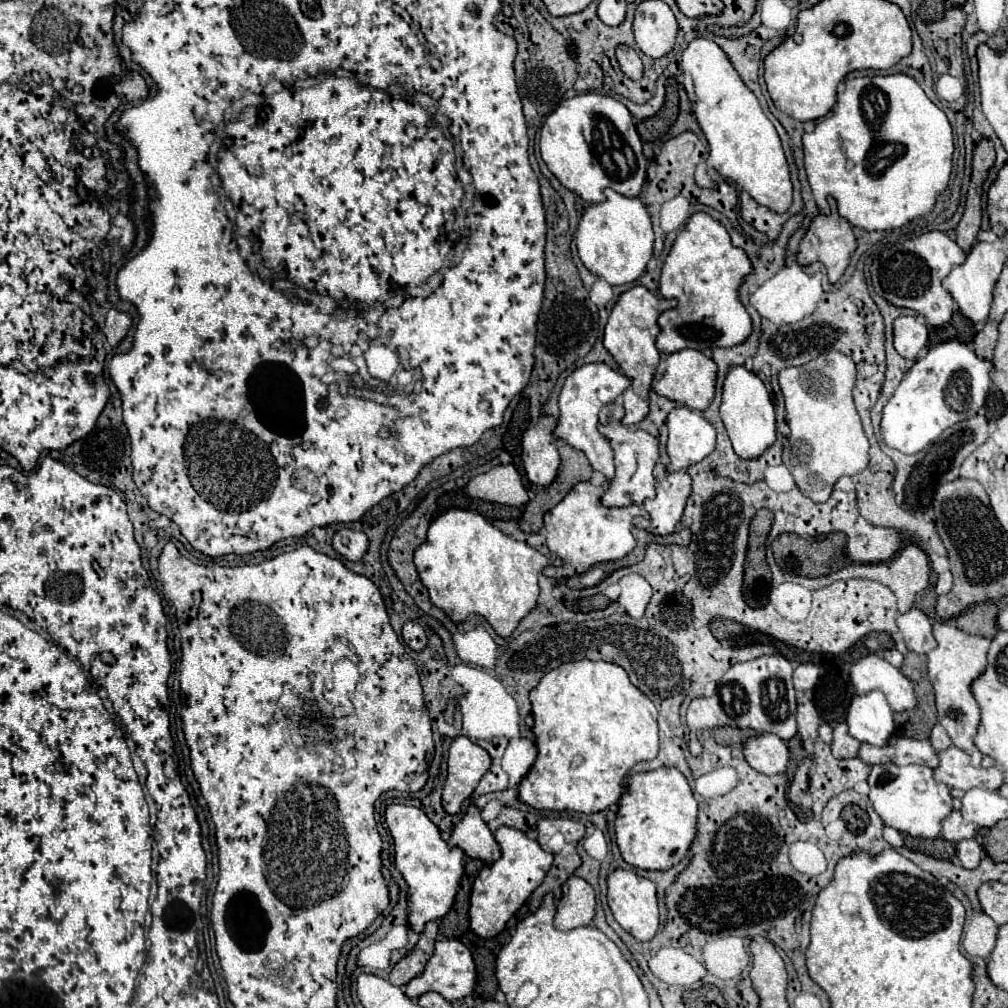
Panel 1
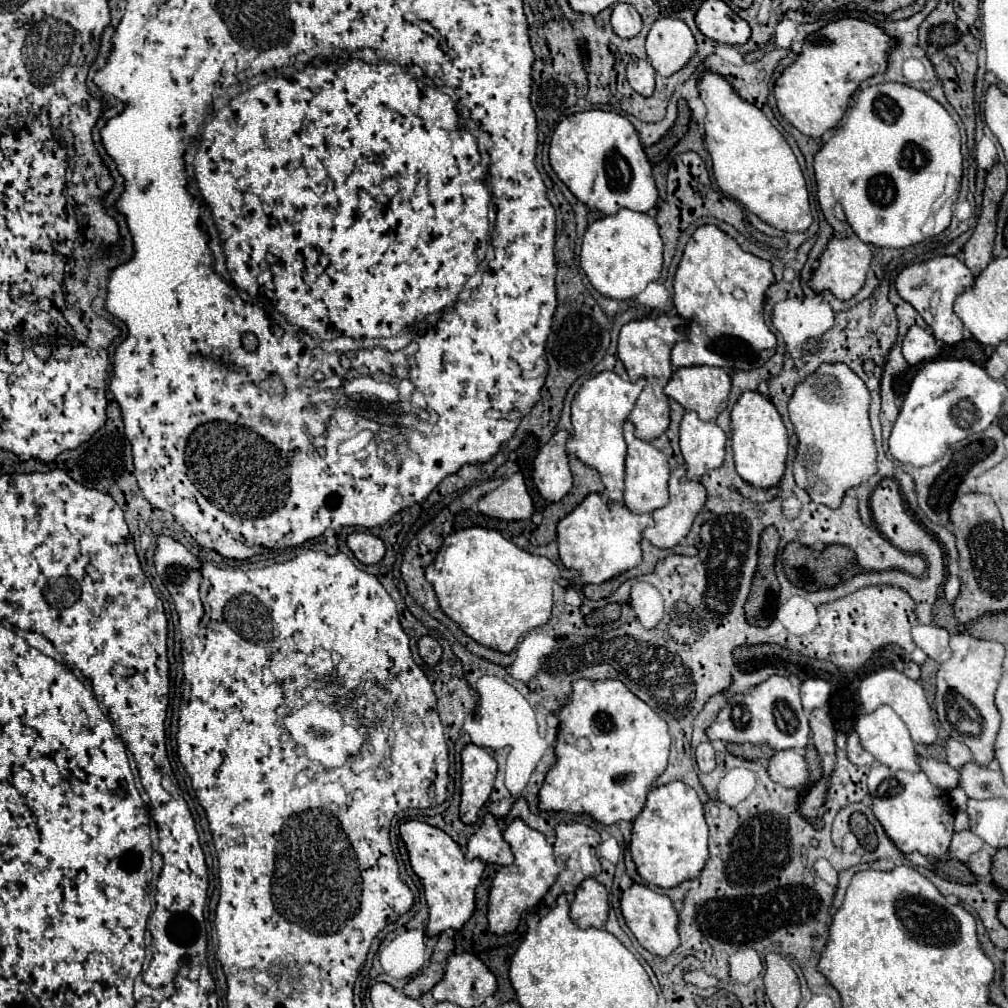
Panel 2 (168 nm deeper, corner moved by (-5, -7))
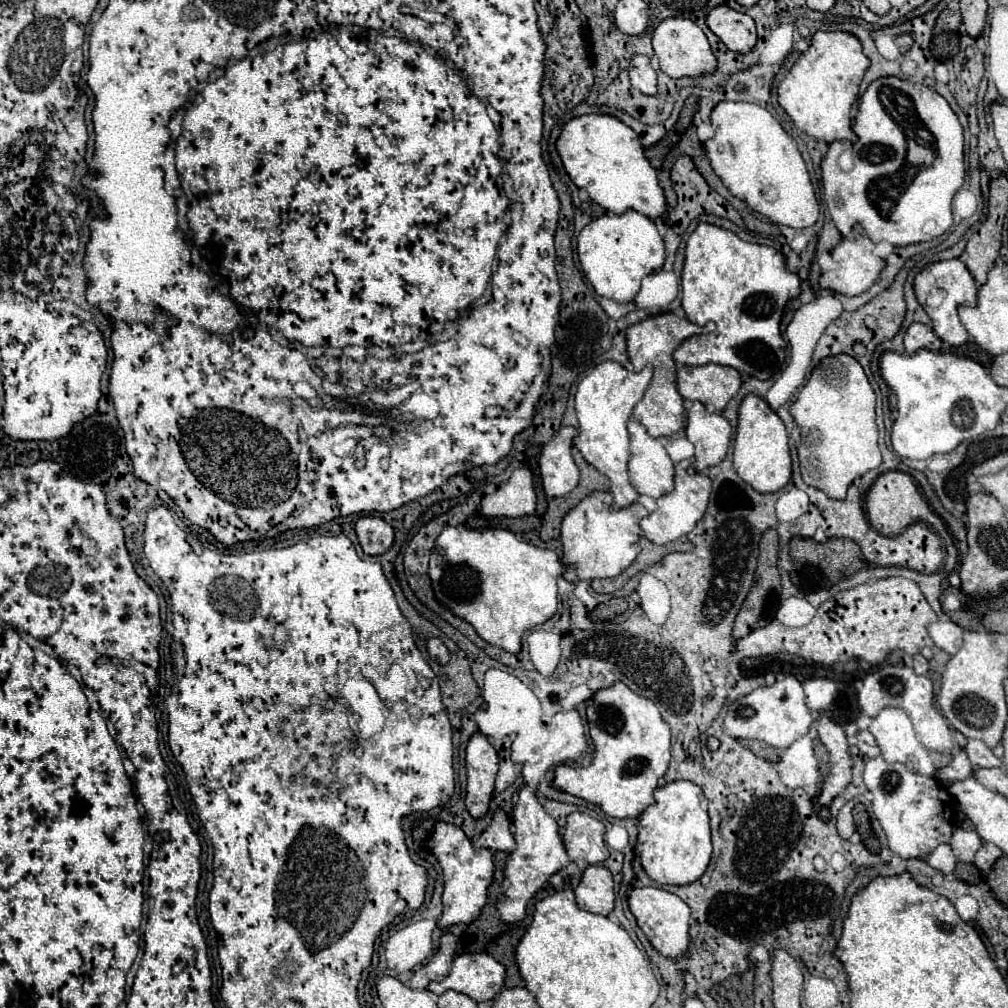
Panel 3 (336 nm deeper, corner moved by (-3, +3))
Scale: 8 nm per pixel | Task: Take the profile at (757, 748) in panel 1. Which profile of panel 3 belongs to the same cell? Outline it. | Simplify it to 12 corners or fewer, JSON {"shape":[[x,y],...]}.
{"shape":[[809,730],[775,764],[789,788],[819,782]]}

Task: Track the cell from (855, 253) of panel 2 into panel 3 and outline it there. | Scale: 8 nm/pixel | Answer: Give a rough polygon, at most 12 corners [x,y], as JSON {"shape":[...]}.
{"shape":[[855,232],[831,252],[837,268],[821,288],[845,296],[867,292],[885,268],[875,244]]}

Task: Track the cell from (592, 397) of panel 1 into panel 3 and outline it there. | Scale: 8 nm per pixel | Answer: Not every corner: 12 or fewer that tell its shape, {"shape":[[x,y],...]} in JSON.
{"shape":[[603,362],[575,394],[573,444],[631,506],[627,422],[653,368]]}

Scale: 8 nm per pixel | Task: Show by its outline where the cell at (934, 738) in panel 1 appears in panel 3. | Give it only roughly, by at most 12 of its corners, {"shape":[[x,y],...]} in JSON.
{"shape":[[981,740],[967,742],[967,756],[979,768],[1001,768]]}

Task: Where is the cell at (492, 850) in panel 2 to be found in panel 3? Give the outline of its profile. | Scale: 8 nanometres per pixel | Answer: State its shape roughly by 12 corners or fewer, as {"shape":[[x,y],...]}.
{"shape":[[495,810],[491,824],[475,840],[475,848],[515,850],[511,820]]}

